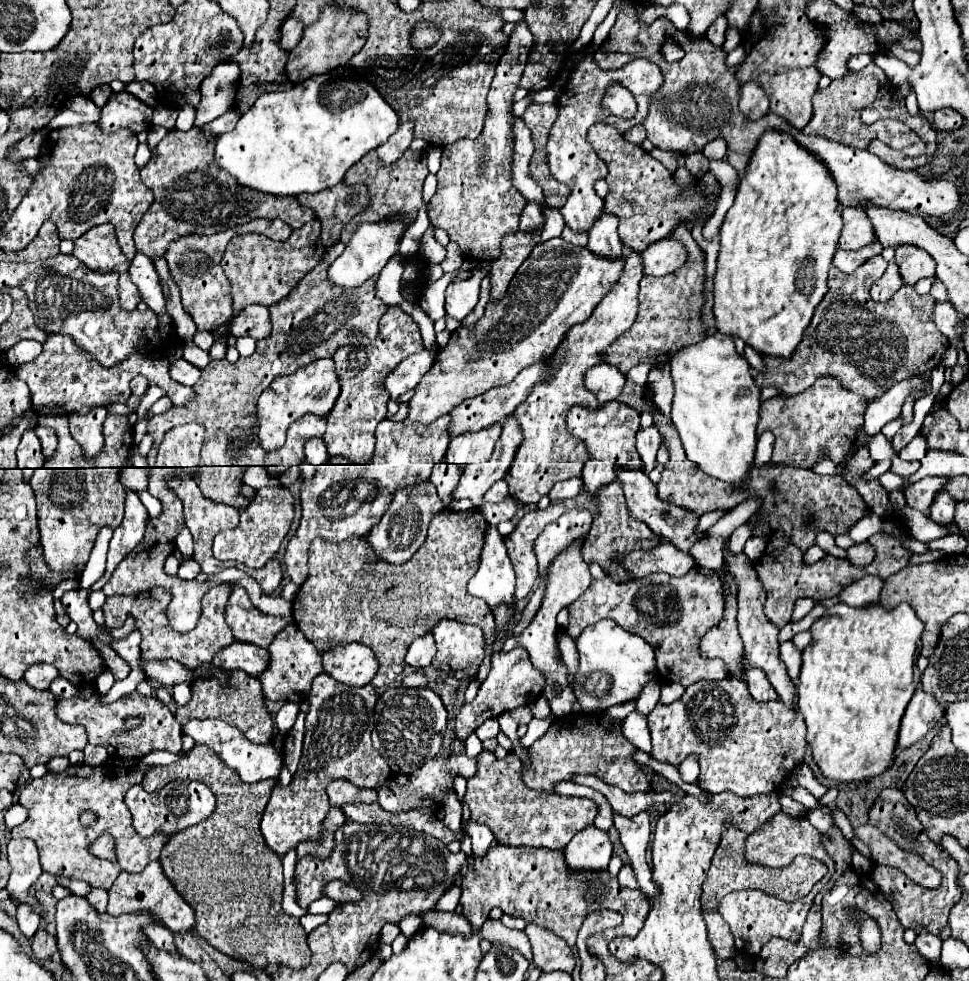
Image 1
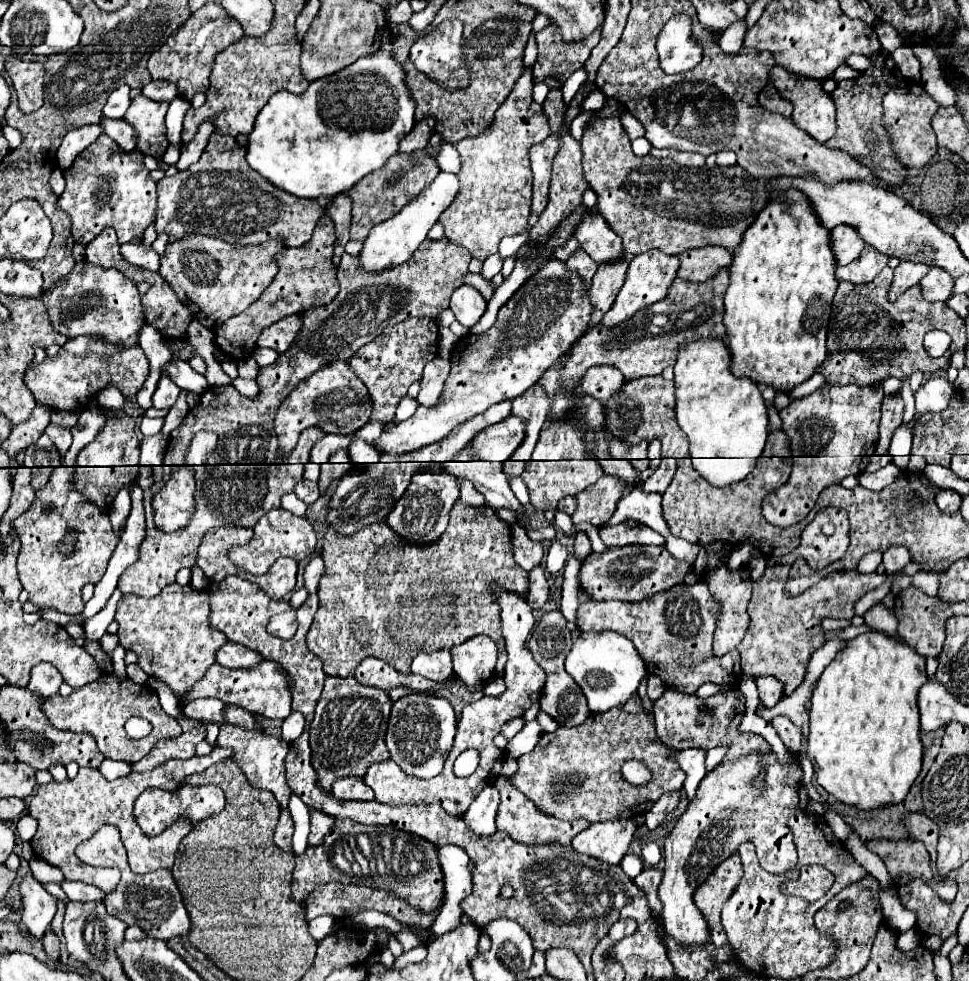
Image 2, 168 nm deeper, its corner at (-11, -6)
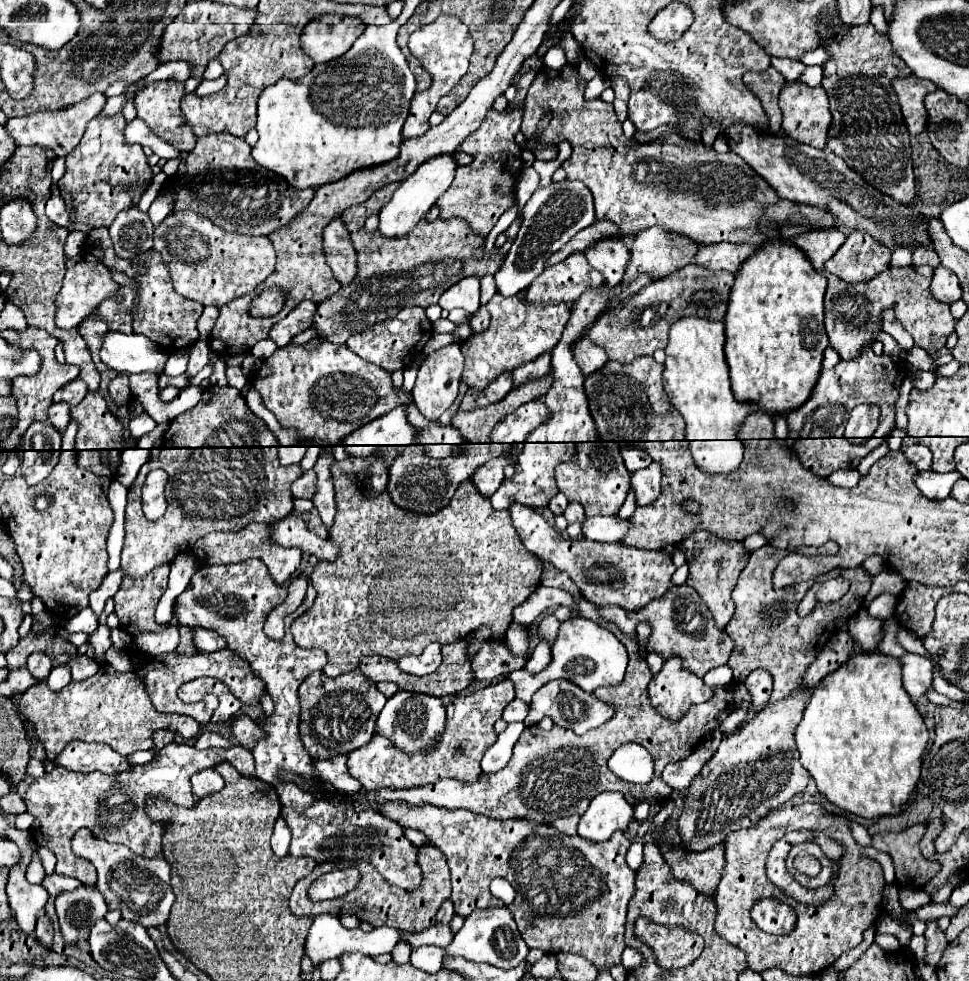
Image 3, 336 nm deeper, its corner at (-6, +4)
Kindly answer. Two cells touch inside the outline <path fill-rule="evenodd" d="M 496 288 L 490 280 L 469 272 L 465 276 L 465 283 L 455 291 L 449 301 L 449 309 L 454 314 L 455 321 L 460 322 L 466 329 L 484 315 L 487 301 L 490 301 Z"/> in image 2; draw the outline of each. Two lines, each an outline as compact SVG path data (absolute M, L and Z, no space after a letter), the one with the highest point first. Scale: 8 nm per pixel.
M472 272L466 274L465 283L468 283L468 285L472 287L476 287L476 289L483 294L487 301L491 300L492 295L496 290L496 288L492 286L490 280L482 277L482 275L473 274Z
M468 283L453 291L449 301L449 309L454 314L455 321L460 322L466 329L472 328L480 320L486 307L487 300L483 294Z

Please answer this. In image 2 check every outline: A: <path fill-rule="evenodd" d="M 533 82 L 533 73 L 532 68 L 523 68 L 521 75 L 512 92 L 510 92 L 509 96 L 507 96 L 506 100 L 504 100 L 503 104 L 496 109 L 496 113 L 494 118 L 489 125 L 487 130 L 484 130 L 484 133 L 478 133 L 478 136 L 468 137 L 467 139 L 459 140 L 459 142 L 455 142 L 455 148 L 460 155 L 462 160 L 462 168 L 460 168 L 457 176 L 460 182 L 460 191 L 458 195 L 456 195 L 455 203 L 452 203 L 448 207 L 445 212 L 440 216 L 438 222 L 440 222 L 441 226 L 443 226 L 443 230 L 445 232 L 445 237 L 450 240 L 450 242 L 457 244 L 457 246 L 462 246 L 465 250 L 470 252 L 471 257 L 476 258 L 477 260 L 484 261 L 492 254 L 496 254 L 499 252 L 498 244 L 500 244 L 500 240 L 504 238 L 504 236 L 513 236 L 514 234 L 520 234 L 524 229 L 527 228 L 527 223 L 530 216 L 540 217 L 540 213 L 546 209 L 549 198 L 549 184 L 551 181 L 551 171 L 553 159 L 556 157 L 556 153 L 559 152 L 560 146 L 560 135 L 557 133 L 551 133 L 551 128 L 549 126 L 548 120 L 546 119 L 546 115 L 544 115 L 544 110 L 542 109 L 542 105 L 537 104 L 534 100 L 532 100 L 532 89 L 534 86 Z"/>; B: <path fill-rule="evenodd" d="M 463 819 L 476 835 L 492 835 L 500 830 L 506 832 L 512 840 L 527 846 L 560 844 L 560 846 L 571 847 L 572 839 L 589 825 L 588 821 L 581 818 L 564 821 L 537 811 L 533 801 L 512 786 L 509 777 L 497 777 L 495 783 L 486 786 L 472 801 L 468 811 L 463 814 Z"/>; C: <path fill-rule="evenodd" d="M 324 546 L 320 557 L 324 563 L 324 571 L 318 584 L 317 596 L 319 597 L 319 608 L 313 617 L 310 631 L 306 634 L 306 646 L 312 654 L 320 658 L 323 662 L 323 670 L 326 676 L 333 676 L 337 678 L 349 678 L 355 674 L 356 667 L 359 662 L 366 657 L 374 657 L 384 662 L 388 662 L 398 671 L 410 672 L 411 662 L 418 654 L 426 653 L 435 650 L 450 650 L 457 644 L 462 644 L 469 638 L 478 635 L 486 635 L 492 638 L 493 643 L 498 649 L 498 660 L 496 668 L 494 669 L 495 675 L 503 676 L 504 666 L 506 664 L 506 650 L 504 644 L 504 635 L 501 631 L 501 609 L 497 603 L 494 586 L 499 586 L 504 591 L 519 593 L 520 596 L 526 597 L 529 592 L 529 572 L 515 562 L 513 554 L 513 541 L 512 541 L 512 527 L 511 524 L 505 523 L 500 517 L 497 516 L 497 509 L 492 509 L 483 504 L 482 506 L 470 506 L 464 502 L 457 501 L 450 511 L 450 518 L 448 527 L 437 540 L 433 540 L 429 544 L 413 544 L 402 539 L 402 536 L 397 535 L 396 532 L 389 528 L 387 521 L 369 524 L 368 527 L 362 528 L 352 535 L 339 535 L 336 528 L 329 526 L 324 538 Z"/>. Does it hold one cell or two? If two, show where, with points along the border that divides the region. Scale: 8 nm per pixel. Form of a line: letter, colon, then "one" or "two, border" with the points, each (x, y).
A: two, border (551, 133), (541, 141), (534, 143), (527, 150), (532, 175), (531, 215)
B: two, border (495, 783), (494, 785), (500, 795), (494, 820), (497, 829)
C: one

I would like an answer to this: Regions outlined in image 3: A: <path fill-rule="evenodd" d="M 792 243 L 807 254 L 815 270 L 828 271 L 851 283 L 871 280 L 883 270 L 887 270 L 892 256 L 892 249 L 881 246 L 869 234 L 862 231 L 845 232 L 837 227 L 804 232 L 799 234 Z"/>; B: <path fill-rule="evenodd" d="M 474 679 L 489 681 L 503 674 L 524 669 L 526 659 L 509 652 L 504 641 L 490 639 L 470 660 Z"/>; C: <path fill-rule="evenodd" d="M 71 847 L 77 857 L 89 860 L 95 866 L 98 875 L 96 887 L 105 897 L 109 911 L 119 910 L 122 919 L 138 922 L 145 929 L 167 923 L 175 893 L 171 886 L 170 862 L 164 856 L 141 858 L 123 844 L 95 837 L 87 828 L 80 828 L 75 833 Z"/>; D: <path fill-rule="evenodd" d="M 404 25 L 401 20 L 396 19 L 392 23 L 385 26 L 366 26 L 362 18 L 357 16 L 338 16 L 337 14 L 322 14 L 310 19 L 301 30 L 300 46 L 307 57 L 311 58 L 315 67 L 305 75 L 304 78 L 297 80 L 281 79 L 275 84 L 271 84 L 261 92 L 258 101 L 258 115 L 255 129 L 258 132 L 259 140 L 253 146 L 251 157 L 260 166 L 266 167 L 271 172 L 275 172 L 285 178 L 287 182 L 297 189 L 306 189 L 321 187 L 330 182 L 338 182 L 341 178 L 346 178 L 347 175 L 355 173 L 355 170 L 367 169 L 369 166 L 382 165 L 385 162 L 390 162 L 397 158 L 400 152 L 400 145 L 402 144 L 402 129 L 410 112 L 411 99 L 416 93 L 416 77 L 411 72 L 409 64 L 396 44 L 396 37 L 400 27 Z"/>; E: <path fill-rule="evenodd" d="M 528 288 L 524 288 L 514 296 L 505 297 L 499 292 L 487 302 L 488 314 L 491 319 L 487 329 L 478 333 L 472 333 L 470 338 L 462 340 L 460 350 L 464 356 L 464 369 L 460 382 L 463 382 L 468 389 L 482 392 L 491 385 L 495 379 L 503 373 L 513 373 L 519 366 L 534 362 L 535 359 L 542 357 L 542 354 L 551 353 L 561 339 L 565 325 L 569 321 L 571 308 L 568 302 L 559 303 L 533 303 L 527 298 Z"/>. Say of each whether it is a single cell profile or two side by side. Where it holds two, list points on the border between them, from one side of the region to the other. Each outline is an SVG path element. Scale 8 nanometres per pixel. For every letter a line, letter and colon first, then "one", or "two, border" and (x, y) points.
A: two, border (847, 232), (846, 239), (823, 265), (824, 270)
B: one
C: one
D: two, border (366, 26), (341, 55), (326, 62), (315, 64)
E: one

